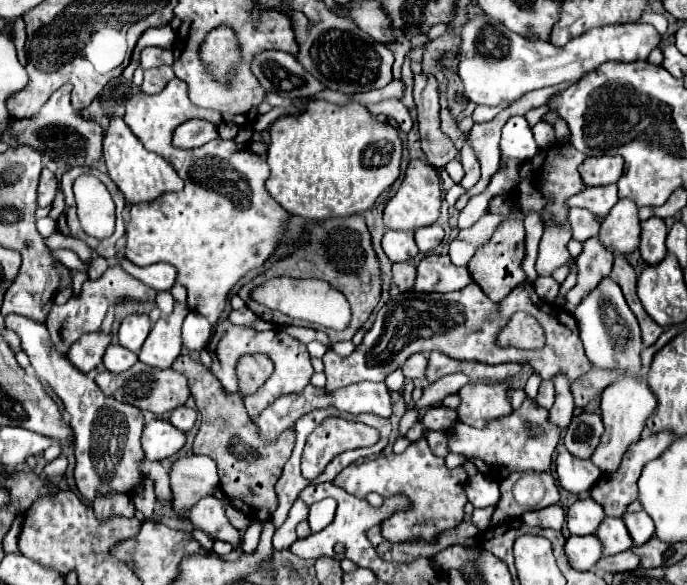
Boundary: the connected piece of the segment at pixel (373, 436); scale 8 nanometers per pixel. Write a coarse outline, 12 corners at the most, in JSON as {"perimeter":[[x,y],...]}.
{"perimeter":[[327,417],[307,437],[301,471],[315,479],[339,453],[377,443],[377,429]]}

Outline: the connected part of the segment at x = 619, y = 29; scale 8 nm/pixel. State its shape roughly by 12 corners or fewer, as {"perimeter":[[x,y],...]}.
{"perimeter":[[487,15],[467,21],[459,77],[469,101],[499,105],[579,81],[661,43],[637,21],[565,47],[529,41]]}

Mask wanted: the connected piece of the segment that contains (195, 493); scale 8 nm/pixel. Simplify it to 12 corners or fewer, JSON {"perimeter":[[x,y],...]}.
{"perimeter":[[179,457],[169,469],[177,517],[219,485],[215,461]]}

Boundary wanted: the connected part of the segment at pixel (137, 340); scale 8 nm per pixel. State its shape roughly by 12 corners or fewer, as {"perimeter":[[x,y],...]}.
{"perimeter":[[127,315],[117,341],[139,353],[151,331],[147,315]]}

